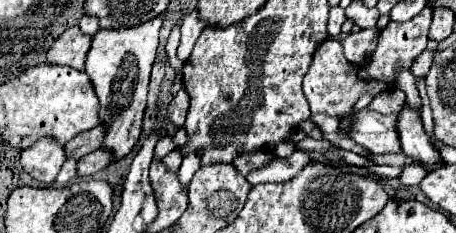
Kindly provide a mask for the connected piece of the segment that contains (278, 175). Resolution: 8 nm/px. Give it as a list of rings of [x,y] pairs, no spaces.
[[[293,151],[289,157],[271,157],[271,161],[267,165],[263,165],[261,169],[255,169],[253,173],[247,175],[247,181],[253,185],[259,183],[283,183],[289,181],[291,177],[295,177],[295,173],[299,173],[299,169],[303,169],[303,165],[307,165],[307,161],[311,161],[311,157],[303,151]]]

